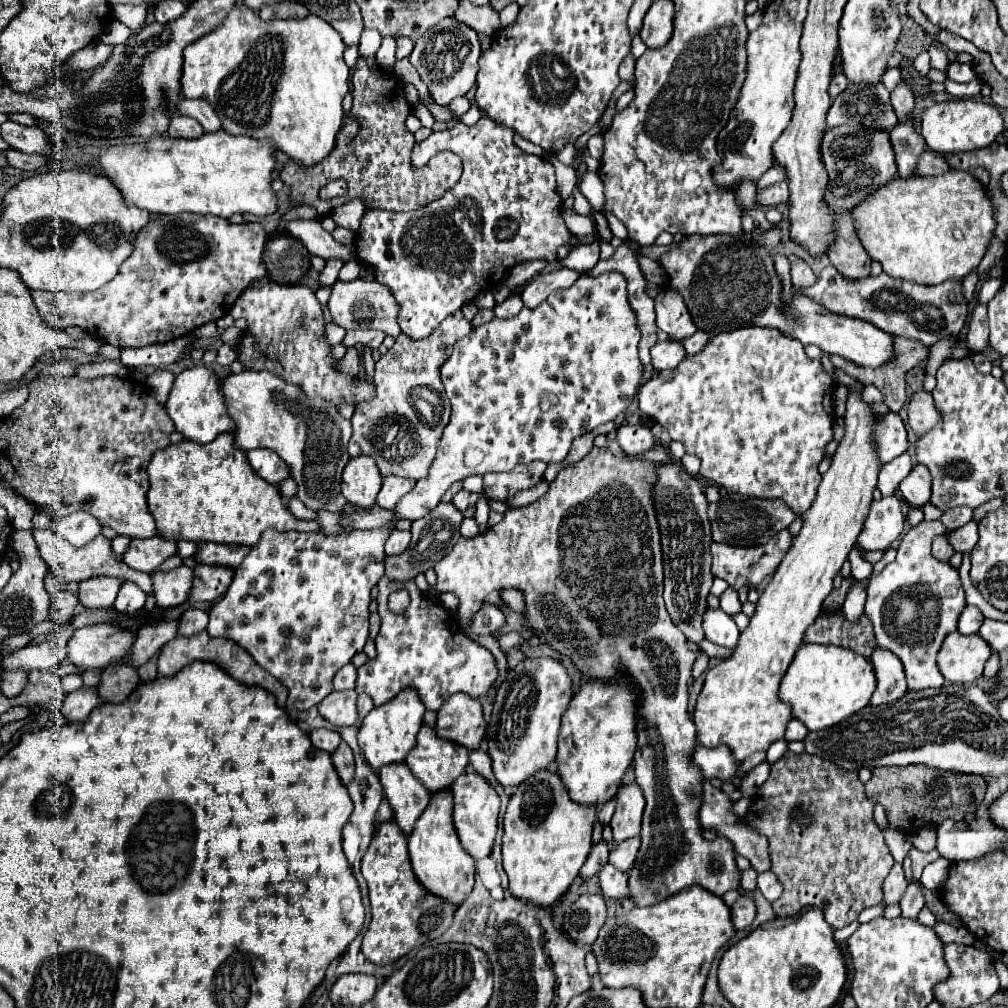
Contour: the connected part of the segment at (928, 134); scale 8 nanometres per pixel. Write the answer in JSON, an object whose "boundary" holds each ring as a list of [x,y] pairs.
{"boundary":[[[974,98],[962,100],[948,100],[932,104],[924,110],[922,116],[922,136],[926,144],[940,154],[954,154],[954,152],[968,152],[976,148],[990,146],[996,136],[1002,132],[1002,114],[994,104]]]}

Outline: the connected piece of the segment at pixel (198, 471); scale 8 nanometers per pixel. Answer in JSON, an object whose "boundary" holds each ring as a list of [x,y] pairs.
{"boundary":[[[218,436],[212,444],[182,440],[154,454],[148,466],[148,506],[158,524],[160,536],[170,540],[220,542],[252,548],[260,534],[270,526],[282,532],[318,530],[318,522],[298,520],[288,510],[280,500],[278,488],[250,470],[246,454],[234,448],[232,440],[232,436]]]}

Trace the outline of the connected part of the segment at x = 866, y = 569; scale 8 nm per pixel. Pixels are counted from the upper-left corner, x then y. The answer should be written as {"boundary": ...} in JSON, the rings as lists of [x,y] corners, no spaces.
{"boundary":[[[856,547],[850,551],[848,560],[851,564],[851,575],[855,579],[863,580],[870,577],[873,565],[862,558],[862,553]]]}

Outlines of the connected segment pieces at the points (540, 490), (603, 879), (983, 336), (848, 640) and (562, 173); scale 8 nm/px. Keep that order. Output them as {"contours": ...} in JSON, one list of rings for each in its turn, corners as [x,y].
{"contours":[[[[542,480],[542,482],[538,482],[538,486],[532,486],[530,490],[524,490],[524,492],[520,492],[520,494],[514,494],[512,498],[508,498],[508,500],[506,500],[506,504],[508,504],[508,508],[510,508],[510,510],[512,510],[512,508],[528,506],[528,504],[536,502],[538,498],[542,498],[546,490],[548,490],[548,482],[546,482],[546,480]]],[[[612,864],[600,870],[600,888],[610,898],[628,898],[628,874],[620,872]]],[[[976,306],[968,324],[968,350],[982,352],[988,346],[988,326],[986,326],[986,306]]],[[[822,610],[820,616],[814,620],[814,624],[806,630],[802,642],[818,642],[818,644],[834,644],[850,648],[862,654],[866,660],[870,660],[874,648],[878,646],[870,618],[862,614],[860,620],[848,622],[842,610],[838,612]]],[[[552,152],[546,154],[546,160],[550,160],[550,164],[556,168],[556,186],[558,186],[560,198],[562,200],[570,198],[570,194],[574,190],[574,184],[576,184],[576,172],[574,172],[574,168],[562,164]]]]}

